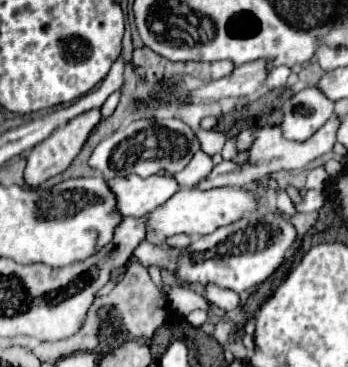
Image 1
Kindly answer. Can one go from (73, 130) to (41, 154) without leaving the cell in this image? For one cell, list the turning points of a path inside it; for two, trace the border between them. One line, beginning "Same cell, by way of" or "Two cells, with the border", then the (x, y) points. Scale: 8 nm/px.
Same cell, by way of (44, 149)

